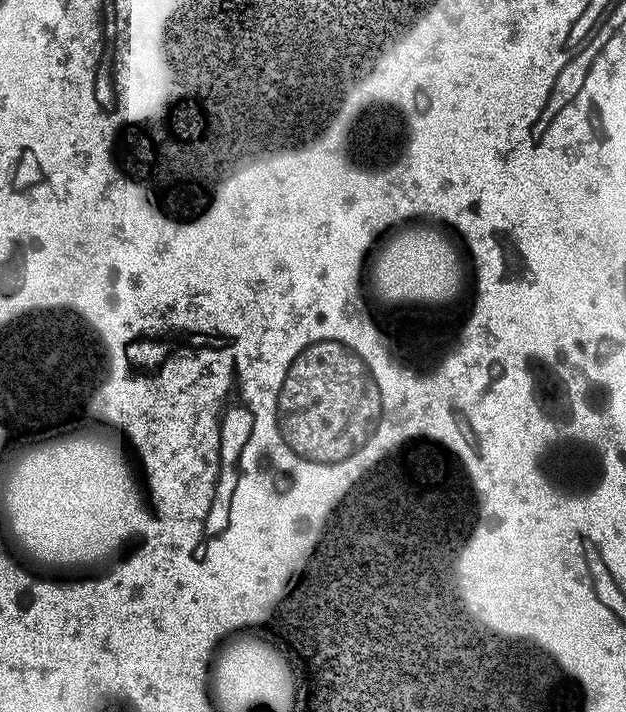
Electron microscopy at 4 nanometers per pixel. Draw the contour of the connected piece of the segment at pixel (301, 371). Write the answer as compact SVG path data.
M336 336L308 340L308 344L288 360L288 368L284 368L284 376L280 376L280 385L282 388L276 388L276 404L272 404L272 424L276 424L280 444L284 444L296 460L304 460L304 464L340 468L340 464L356 460L356 456L376 440L376 432L380 432L380 424L384 424L384 392L380 392L380 380L376 380L368 356L364 356L360 348L352 348L348 340L336 340Z

